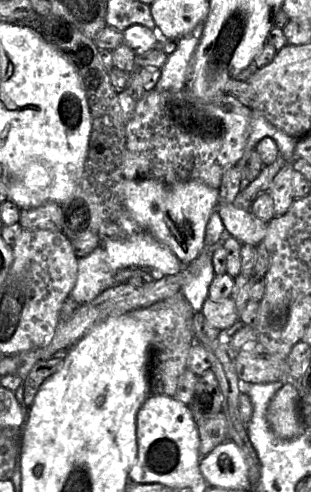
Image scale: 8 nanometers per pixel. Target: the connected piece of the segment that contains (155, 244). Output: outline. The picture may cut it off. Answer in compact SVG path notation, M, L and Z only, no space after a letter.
M127 210L116 222L121 228L121 237L101 239L100 244L89 255L78 259L76 283L68 296L78 304L91 301L106 289L115 286L114 275L121 269L140 267L149 272L175 275L184 268L176 255L143 229Z

